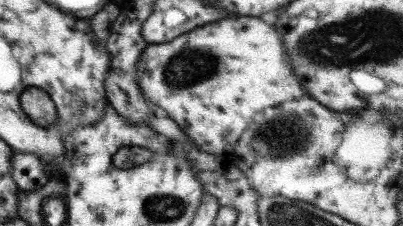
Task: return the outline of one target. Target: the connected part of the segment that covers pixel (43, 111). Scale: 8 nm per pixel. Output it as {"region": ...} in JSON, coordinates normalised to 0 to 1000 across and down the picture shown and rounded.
{"region":[[[65,389],[45,420],[45,451],[62,509],[94,558],[129,558],[144,531],[129,438],[104,394]]]}

